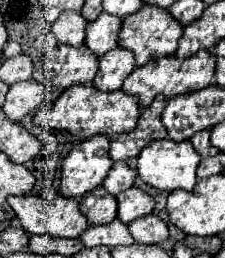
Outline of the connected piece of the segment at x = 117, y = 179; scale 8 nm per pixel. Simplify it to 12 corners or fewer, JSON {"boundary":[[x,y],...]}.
{"boundary":[[115,162],[103,188],[117,196],[133,186],[135,170]]}

